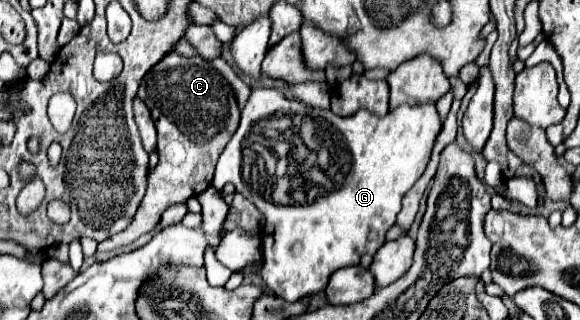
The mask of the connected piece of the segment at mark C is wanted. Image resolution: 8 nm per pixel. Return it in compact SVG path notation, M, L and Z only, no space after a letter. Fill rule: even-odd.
M169 53L145 75L139 87L139 99L145 101L157 125L159 165L149 171L149 187L131 225L123 233L99 243L99 251L113 251L133 243L159 225L167 207L185 203L189 197L197 197L205 191L211 185L215 163L223 147L239 125L241 111L231 85L199 55L187 59L179 53Z

